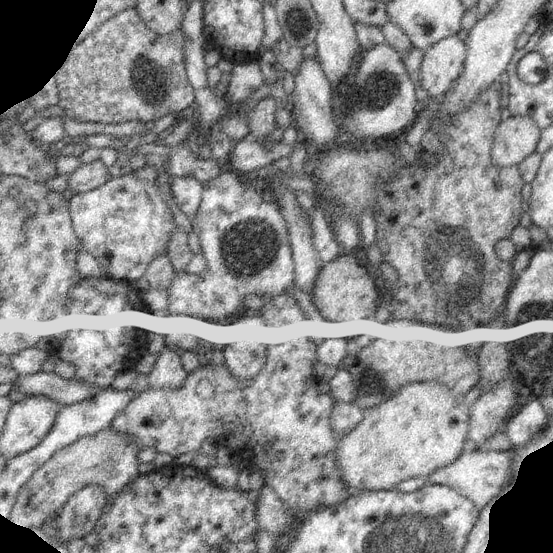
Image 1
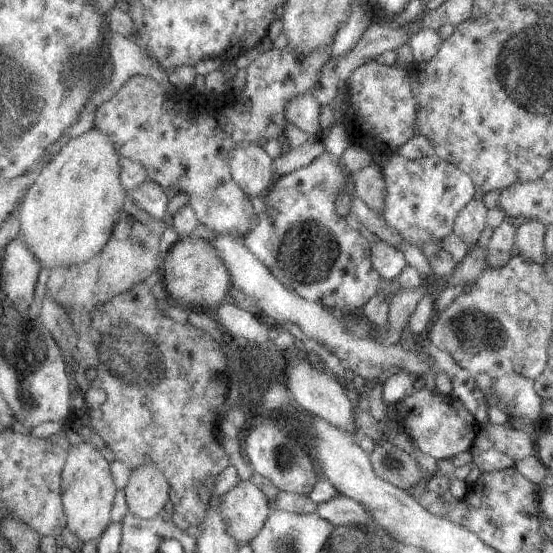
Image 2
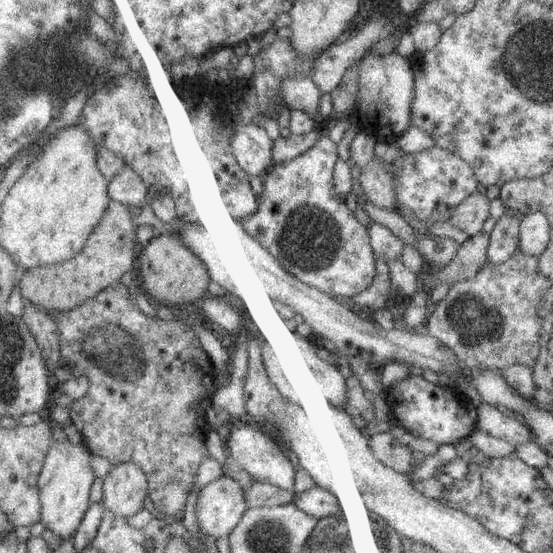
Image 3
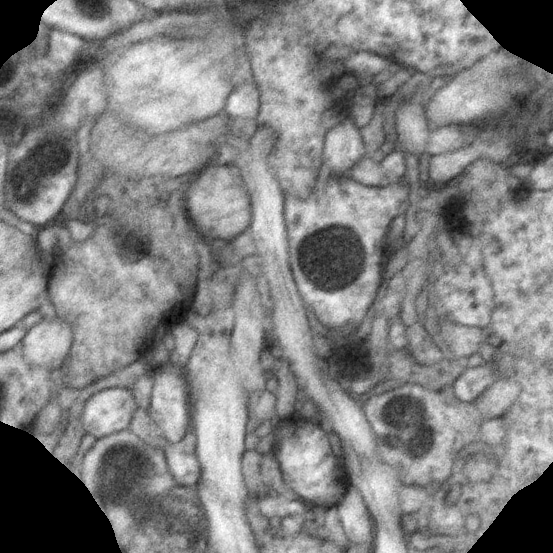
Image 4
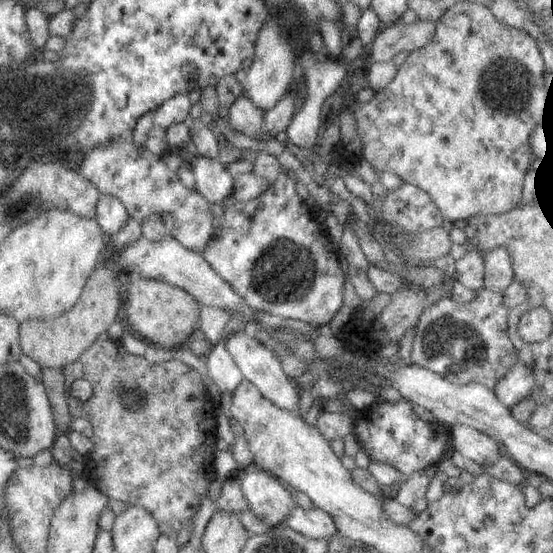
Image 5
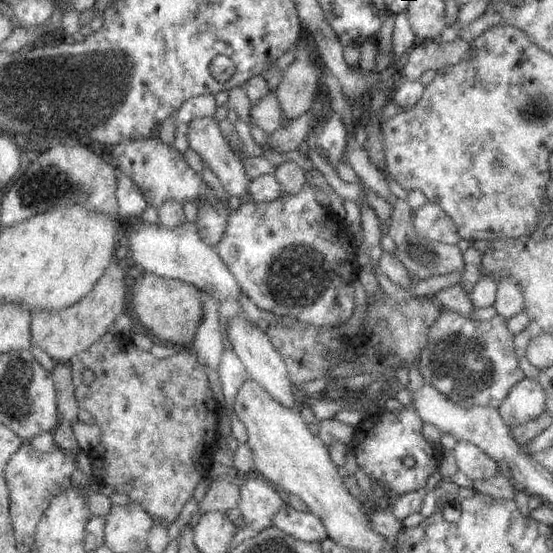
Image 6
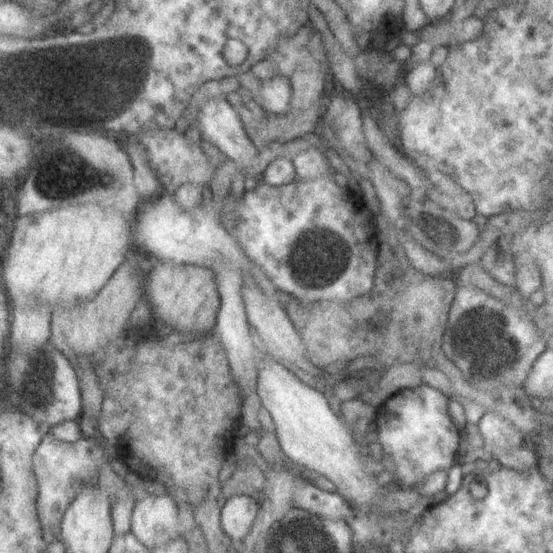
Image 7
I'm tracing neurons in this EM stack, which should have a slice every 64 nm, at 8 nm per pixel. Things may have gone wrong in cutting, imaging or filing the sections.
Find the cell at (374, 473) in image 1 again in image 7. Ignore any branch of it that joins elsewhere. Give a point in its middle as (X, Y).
(64, 258)

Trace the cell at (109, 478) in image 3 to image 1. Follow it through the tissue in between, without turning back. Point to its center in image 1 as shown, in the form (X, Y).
(515, 138)

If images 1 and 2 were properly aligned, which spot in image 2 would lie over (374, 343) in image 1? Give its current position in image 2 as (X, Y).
(154, 253)

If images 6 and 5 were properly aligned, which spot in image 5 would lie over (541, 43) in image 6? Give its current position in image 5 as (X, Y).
(507, 18)

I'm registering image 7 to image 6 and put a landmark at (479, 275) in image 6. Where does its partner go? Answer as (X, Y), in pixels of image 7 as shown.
(497, 250)

